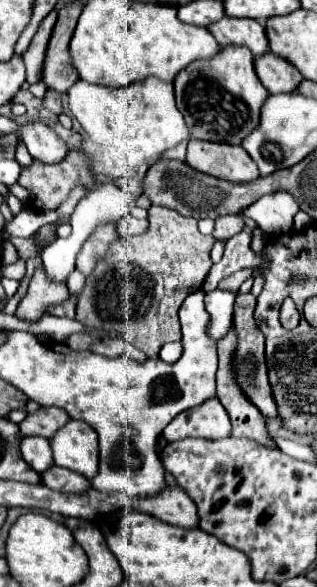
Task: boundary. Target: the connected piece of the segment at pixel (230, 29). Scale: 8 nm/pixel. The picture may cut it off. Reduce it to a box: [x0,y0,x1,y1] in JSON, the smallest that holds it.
[209,17,269,57]

